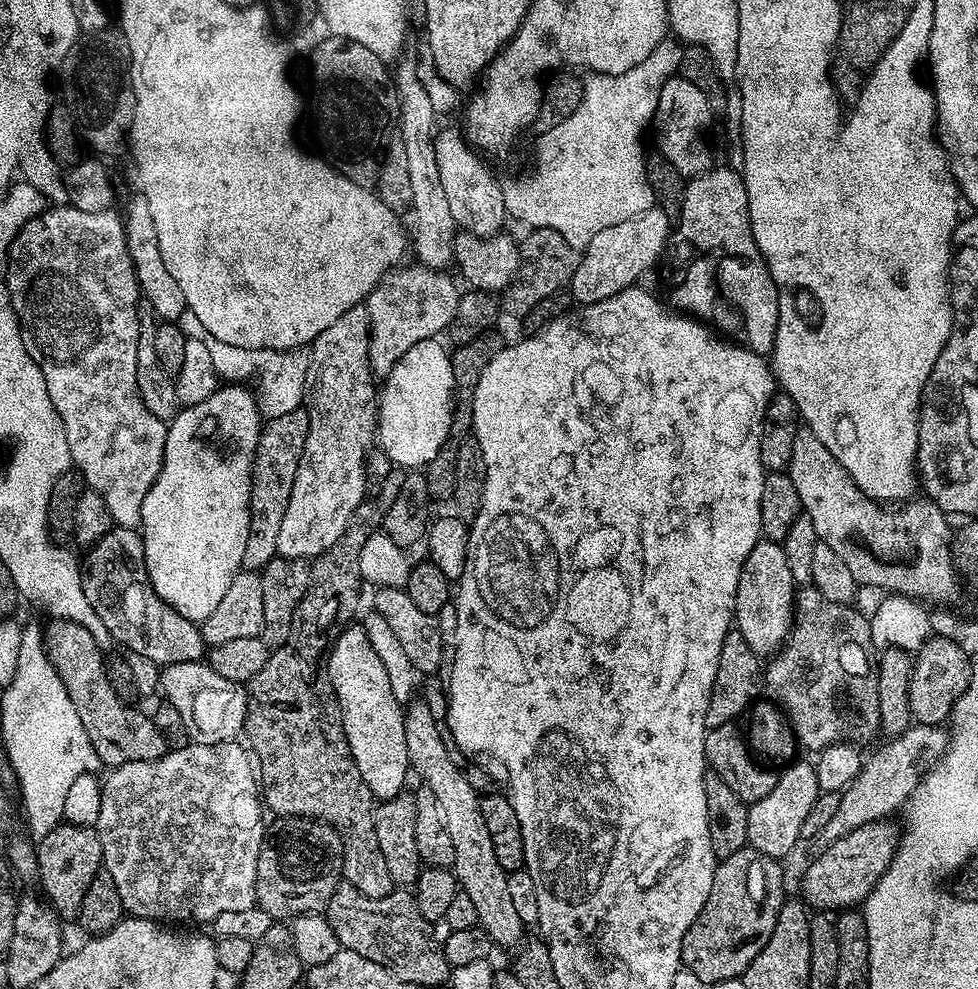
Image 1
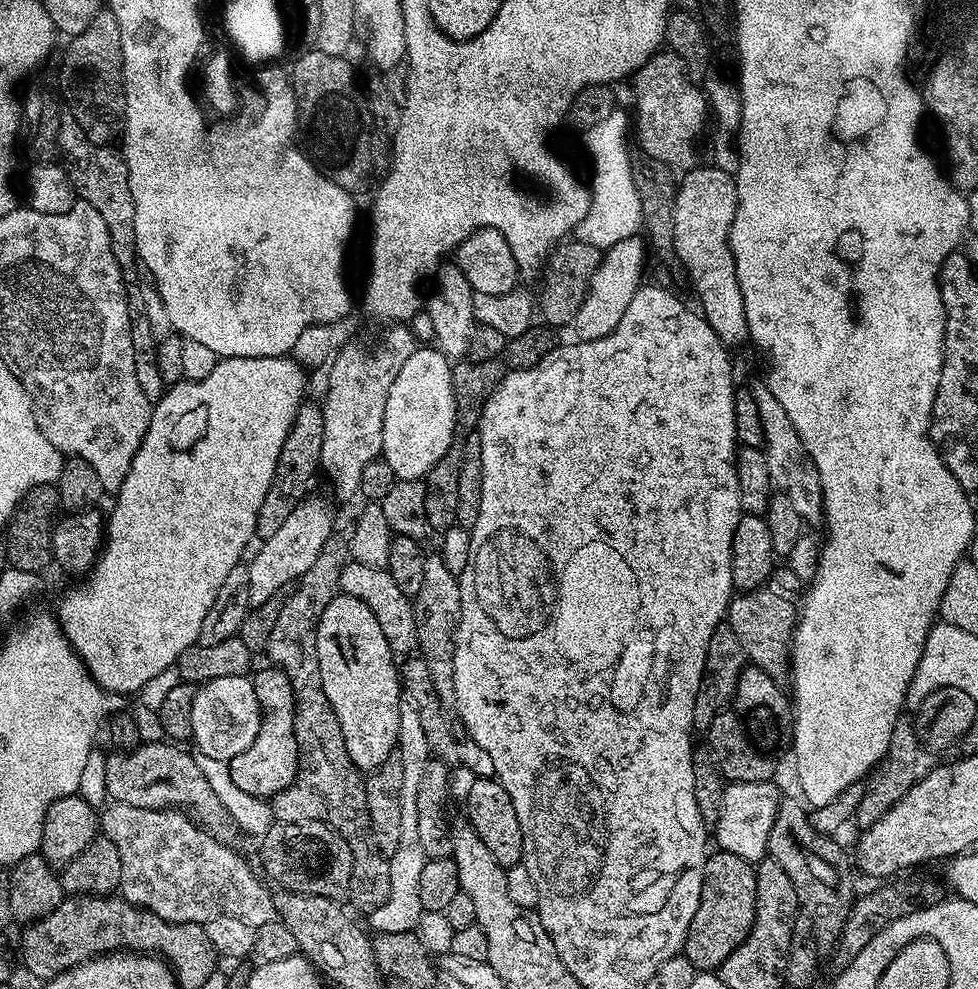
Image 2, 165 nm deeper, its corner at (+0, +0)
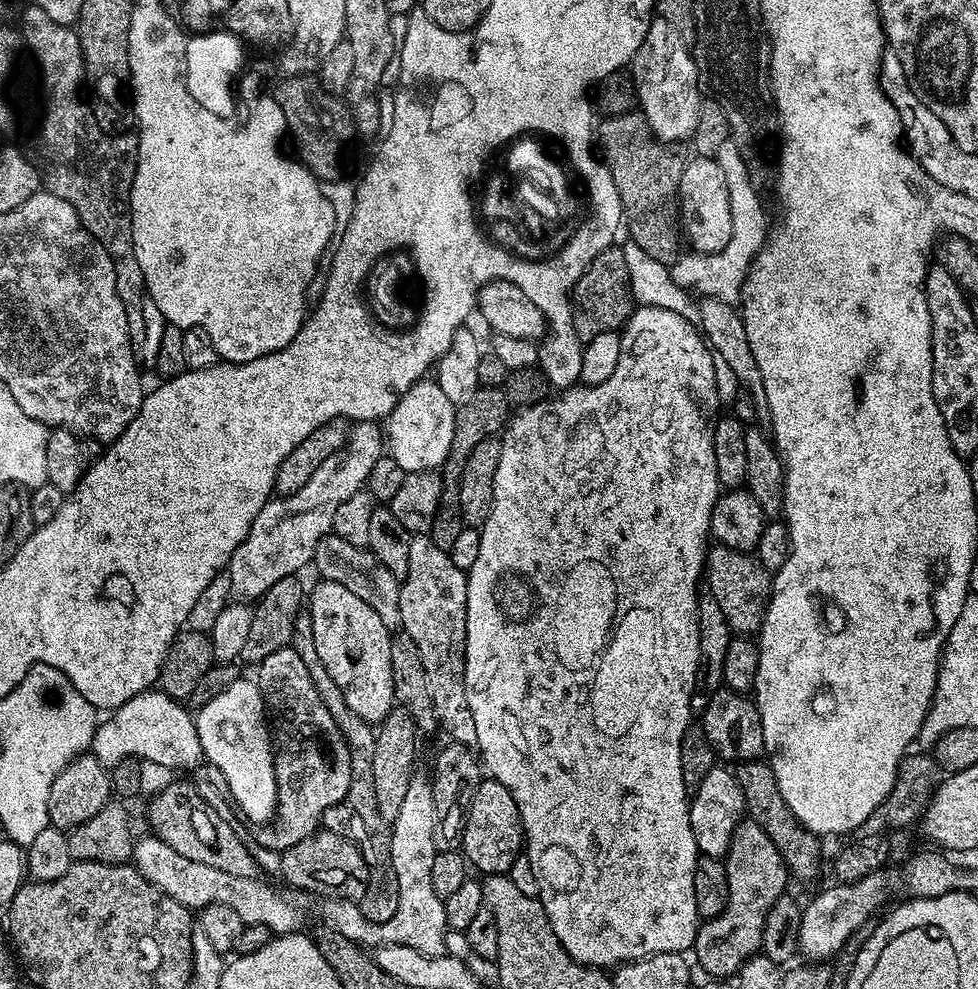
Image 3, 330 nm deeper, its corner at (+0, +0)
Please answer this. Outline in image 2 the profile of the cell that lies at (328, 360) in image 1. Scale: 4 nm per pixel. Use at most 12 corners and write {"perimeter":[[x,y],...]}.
{"perimeter":[[305,498],[247,561],[249,605],[306,574],[333,530],[331,506]]}

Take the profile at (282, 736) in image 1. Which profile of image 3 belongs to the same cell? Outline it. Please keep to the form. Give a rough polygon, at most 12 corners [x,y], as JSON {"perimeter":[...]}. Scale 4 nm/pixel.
{"perimeter":[[372,744],[352,748],[346,798],[325,829],[369,866],[358,902],[369,925],[398,914],[390,821],[374,798]]}

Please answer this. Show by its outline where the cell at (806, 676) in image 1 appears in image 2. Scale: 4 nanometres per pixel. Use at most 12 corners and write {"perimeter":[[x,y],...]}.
{"perimeter":[[780,566],[726,622],[773,678],[790,668],[802,581]]}

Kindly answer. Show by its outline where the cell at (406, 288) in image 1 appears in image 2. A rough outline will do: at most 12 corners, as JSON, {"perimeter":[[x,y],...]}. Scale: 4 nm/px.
{"perimeter":[[418,341],[337,351],[319,465],[340,500],[383,453],[386,398]]}

